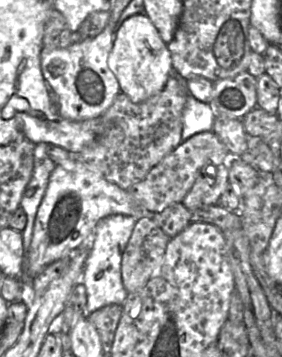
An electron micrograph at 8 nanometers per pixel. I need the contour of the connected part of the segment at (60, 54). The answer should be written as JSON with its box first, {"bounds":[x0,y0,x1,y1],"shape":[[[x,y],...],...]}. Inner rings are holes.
{"bounds":[40,23,120,121],"shape":[[[109,23],[100,34],[93,38],[82,39],[67,47],[48,48],[43,46],[40,53],[42,75],[47,84],[48,92],[54,91],[59,99],[59,114],[68,120],[83,121],[101,117],[112,105],[115,97],[120,93],[120,87],[115,74],[109,66],[109,56],[117,28]]]}

